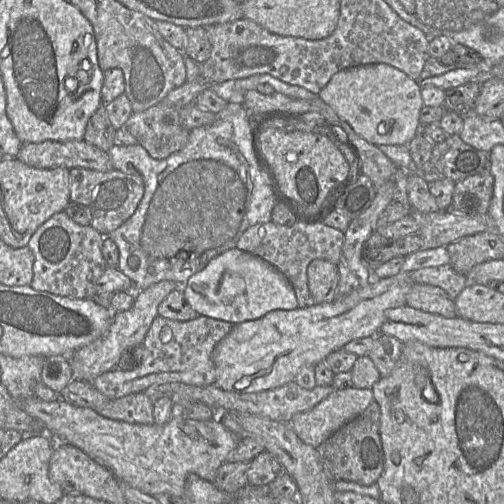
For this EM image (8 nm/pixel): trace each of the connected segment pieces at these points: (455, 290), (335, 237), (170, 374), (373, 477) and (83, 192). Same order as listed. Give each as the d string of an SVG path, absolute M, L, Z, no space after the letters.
M450 264L426 267L409 272L414 283L430 284L443 289L454 301L468 286L468 278L455 271Z
M272 221L250 226L238 239L236 249L257 256L276 267L291 283L298 302L298 308L315 304L308 288L307 267L314 259L323 259L337 265L344 242L344 232L329 227L323 222L306 224L296 221L292 226Z
M156 316L142 343L144 356L141 364L130 371L113 369L89 382L110 399L132 393L149 393L155 387L180 382L194 386L208 386L216 382L216 370L212 360L215 346L231 331L230 322L198 316L189 321L170 320Z
M373 400L363 413L345 424L316 448L326 473L333 481L345 480L369 486L380 478L385 464L380 437L380 417L380 407Z
M72 168L70 175L70 202L87 207L91 213L91 227L103 237L124 224L136 211L144 194L144 181L138 173L123 173L112 169L100 172Z

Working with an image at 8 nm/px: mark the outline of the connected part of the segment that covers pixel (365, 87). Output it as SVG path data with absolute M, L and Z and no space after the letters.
M370 64L335 73L318 97L367 142L374 145L403 145L421 131L419 114L424 106L420 85L388 64Z

